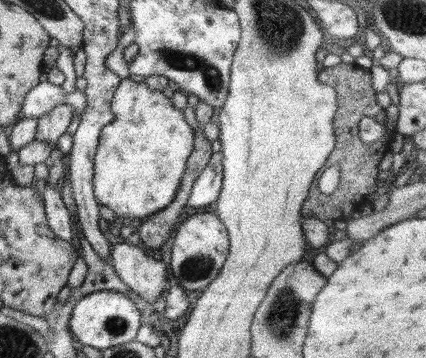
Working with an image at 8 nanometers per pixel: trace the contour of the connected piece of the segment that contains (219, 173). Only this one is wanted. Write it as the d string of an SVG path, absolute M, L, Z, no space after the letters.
M222 152L213 153L206 167L194 180L189 207L206 207L218 199L223 182Z

